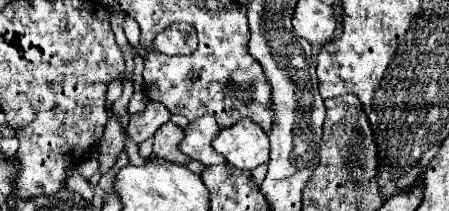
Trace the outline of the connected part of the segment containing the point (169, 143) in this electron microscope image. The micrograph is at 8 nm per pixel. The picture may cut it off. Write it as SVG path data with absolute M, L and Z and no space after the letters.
M166 122L154 134L154 154L160 156L160 158L164 158L164 160L170 160L170 162L176 162L176 164L186 166L190 162L190 158L184 156L178 150L178 144L182 142L182 136L184 136L184 130L182 128L178 128L172 122Z

